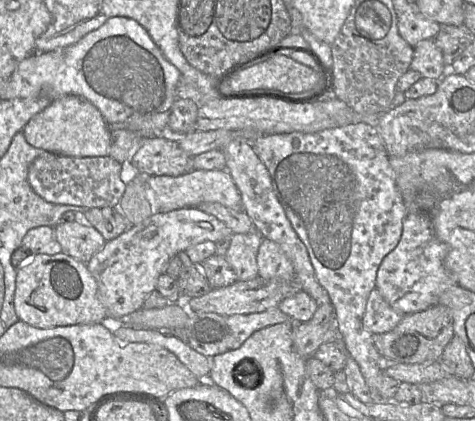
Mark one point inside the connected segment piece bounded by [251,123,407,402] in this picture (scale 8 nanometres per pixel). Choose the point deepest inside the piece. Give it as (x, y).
(337, 187)

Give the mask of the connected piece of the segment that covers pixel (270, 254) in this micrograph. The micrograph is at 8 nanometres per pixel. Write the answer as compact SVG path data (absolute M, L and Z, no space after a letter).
M263 238L257 254L258 275L264 279L293 280L292 262L275 242Z

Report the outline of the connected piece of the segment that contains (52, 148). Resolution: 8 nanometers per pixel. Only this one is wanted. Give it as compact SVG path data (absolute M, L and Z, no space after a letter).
M79 96L54 99L22 132L29 144L47 152L74 157L109 156L111 127L94 104Z

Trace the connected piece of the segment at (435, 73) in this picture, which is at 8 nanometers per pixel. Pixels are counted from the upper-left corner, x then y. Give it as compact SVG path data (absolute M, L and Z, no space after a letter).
M434 39L422 40L414 47L410 69L419 72L422 78L439 81L443 77L447 66Z

